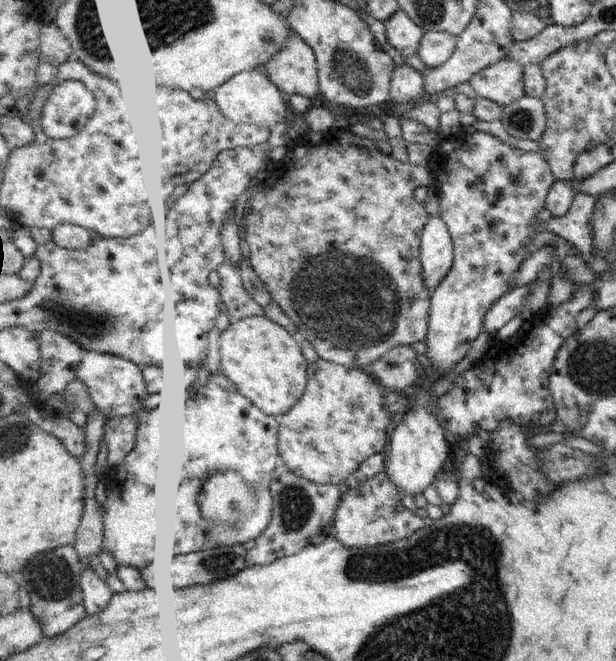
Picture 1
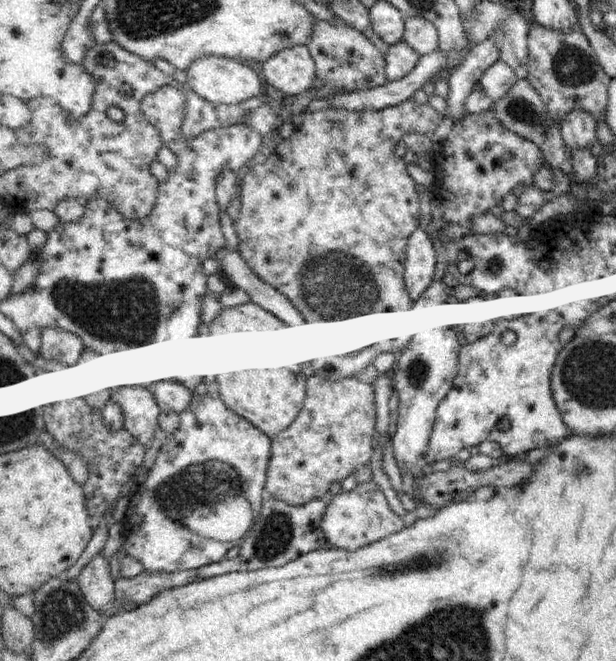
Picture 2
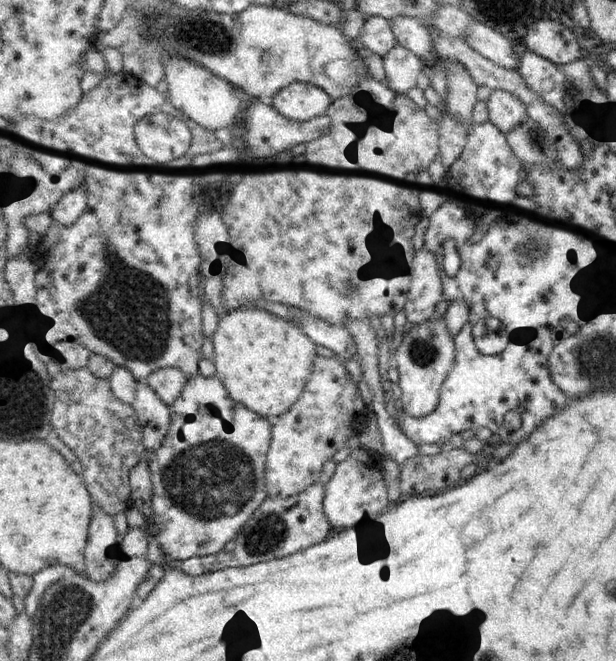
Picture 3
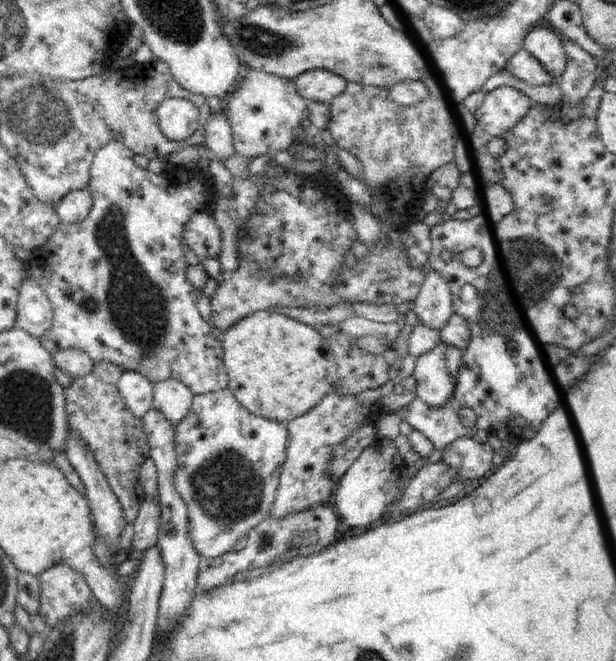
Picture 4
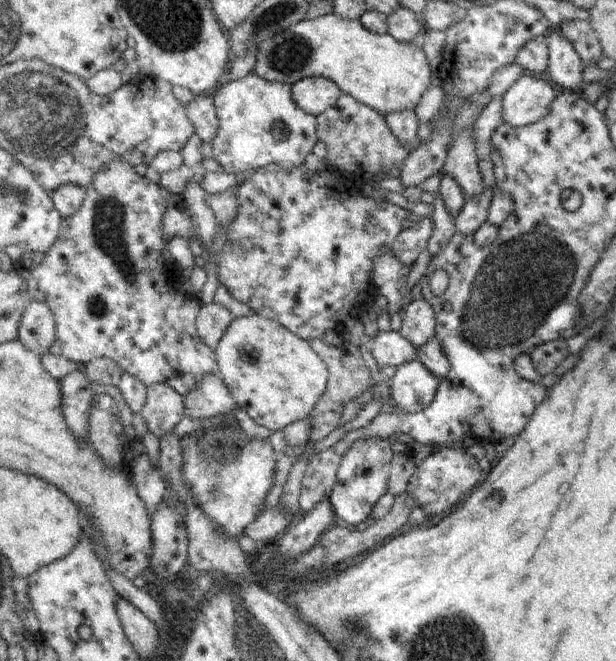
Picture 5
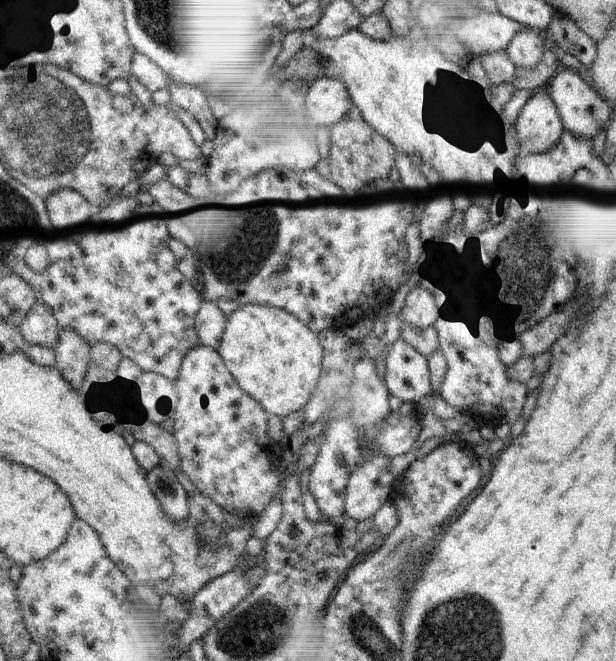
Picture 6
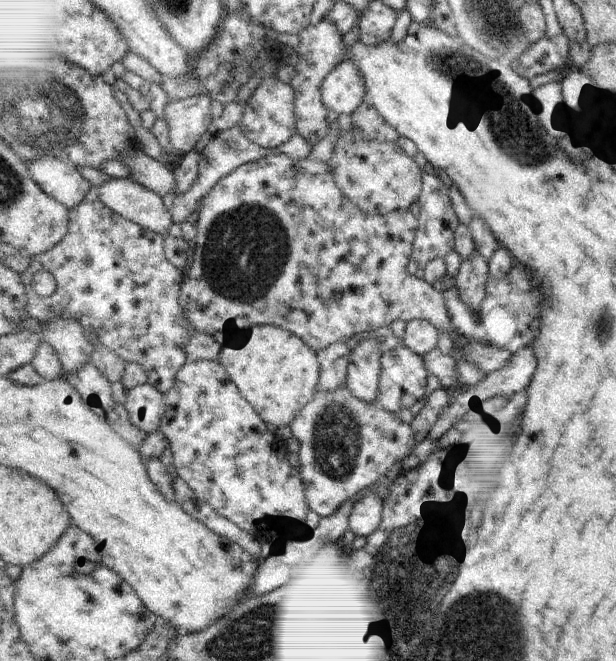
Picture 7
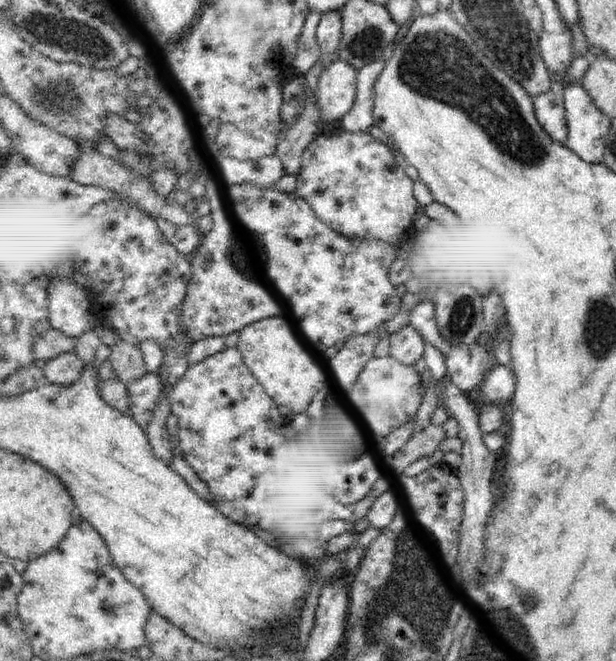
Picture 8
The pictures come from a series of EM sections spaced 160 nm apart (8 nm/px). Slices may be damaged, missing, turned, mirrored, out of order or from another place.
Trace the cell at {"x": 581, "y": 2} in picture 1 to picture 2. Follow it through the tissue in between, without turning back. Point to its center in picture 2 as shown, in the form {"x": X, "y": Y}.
{"x": 552, "y": 8}

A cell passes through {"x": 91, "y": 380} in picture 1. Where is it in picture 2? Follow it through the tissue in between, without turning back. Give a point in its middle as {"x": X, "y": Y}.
{"x": 140, "y": 406}

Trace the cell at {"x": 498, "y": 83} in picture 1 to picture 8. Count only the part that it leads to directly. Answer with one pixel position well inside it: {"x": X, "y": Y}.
{"x": 551, "y": 107}

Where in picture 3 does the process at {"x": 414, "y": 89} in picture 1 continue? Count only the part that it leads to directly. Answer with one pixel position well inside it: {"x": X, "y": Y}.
{"x": 402, "y": 68}

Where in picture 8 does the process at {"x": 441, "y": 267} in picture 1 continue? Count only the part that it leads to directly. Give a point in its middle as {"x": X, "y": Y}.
{"x": 407, "y": 345}

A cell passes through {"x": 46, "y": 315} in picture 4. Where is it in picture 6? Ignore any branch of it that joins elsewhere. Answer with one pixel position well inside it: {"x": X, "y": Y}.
{"x": 41, "y": 326}

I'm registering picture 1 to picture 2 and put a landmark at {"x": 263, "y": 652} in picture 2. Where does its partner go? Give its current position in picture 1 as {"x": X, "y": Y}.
{"x": 273, "y": 646}

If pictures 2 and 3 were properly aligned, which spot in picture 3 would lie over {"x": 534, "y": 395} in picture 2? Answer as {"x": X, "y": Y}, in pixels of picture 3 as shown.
{"x": 535, "y": 381}

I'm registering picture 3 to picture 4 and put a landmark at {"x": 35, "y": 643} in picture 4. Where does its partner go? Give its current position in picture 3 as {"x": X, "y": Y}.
{"x": 33, "y": 639}

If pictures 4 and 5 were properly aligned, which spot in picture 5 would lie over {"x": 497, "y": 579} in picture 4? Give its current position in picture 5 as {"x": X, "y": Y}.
{"x": 484, "y": 585}

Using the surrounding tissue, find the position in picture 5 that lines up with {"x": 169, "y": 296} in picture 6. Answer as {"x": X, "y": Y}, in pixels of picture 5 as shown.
{"x": 169, "y": 308}

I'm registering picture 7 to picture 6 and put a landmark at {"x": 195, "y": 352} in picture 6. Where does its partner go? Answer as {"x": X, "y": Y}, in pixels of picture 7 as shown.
{"x": 195, "y": 363}

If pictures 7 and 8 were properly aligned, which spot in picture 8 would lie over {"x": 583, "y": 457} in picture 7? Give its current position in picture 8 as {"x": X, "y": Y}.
{"x": 572, "y": 464}

